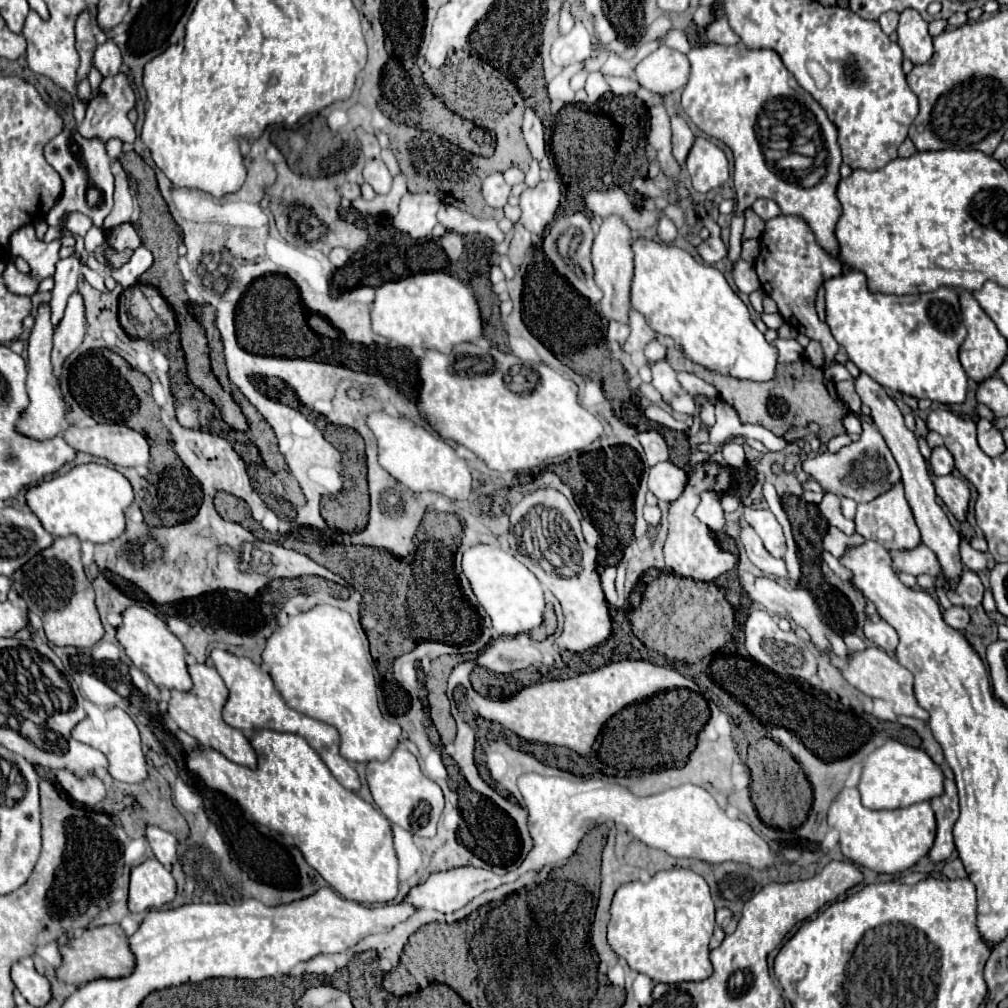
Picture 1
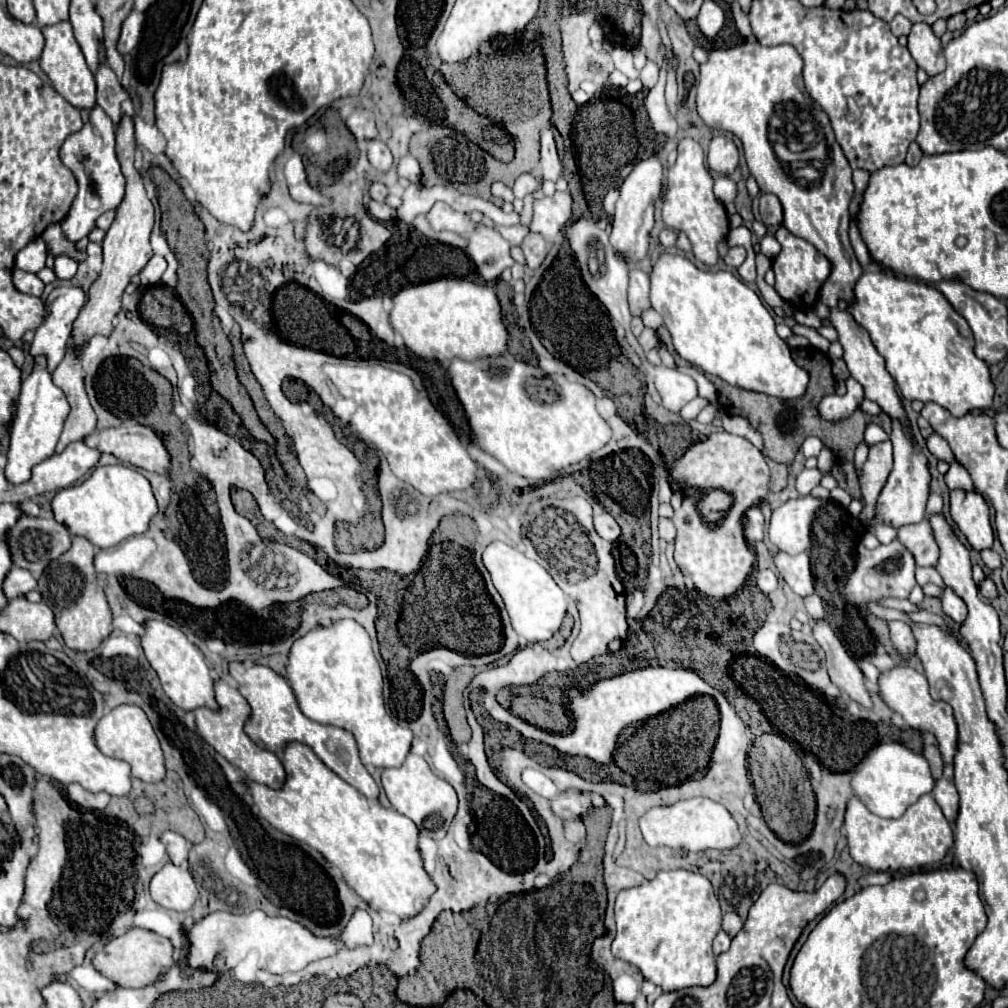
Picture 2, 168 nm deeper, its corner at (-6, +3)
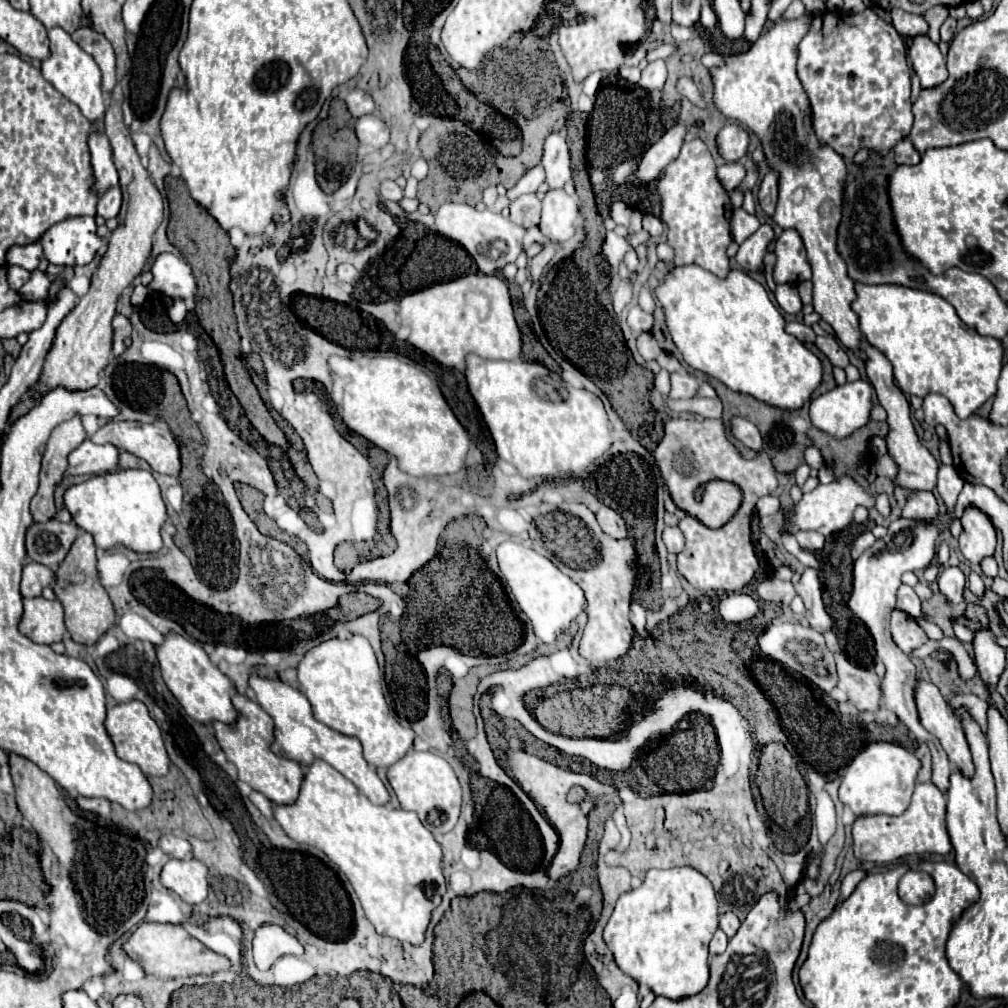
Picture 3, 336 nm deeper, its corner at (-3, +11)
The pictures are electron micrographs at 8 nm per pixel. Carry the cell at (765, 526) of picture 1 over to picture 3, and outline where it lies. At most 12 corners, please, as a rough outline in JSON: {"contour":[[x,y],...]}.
{"contour":[[852,476],[818,484],[788,514],[796,530],[844,530],[874,490]]}

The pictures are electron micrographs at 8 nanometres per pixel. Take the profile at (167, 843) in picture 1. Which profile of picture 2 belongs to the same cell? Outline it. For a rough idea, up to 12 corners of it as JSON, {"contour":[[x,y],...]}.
{"contour":[[163,832],[165,844],[173,864],[187,862],[191,844],[177,832]]}

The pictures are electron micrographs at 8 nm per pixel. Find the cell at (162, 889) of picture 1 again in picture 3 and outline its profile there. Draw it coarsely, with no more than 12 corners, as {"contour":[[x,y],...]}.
{"contour":[[170,860],[160,880],[188,904],[208,898],[208,866]]}

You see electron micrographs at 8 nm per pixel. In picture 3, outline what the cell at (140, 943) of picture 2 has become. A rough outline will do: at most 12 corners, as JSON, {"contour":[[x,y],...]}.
{"contour":[[142,922],[126,954],[156,978],[230,970],[184,926]]}

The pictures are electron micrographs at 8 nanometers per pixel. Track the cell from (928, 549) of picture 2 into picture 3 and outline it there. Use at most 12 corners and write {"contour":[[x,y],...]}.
{"contour":[[910,492],[904,518],[934,520],[934,492]]}

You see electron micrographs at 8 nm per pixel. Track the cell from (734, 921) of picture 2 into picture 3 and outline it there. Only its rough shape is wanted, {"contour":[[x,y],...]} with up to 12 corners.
{"contour":[[734,912],[720,916],[720,928],[732,938],[740,920]]}

